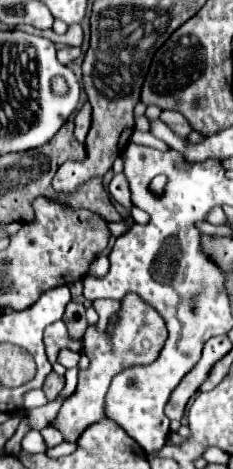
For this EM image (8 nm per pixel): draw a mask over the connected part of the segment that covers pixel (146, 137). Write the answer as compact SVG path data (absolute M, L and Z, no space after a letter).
M134 129L130 140L136 144L150 146L161 151L167 151L169 149L165 142L160 139L156 139L156 137L154 137L150 132L142 132Z

